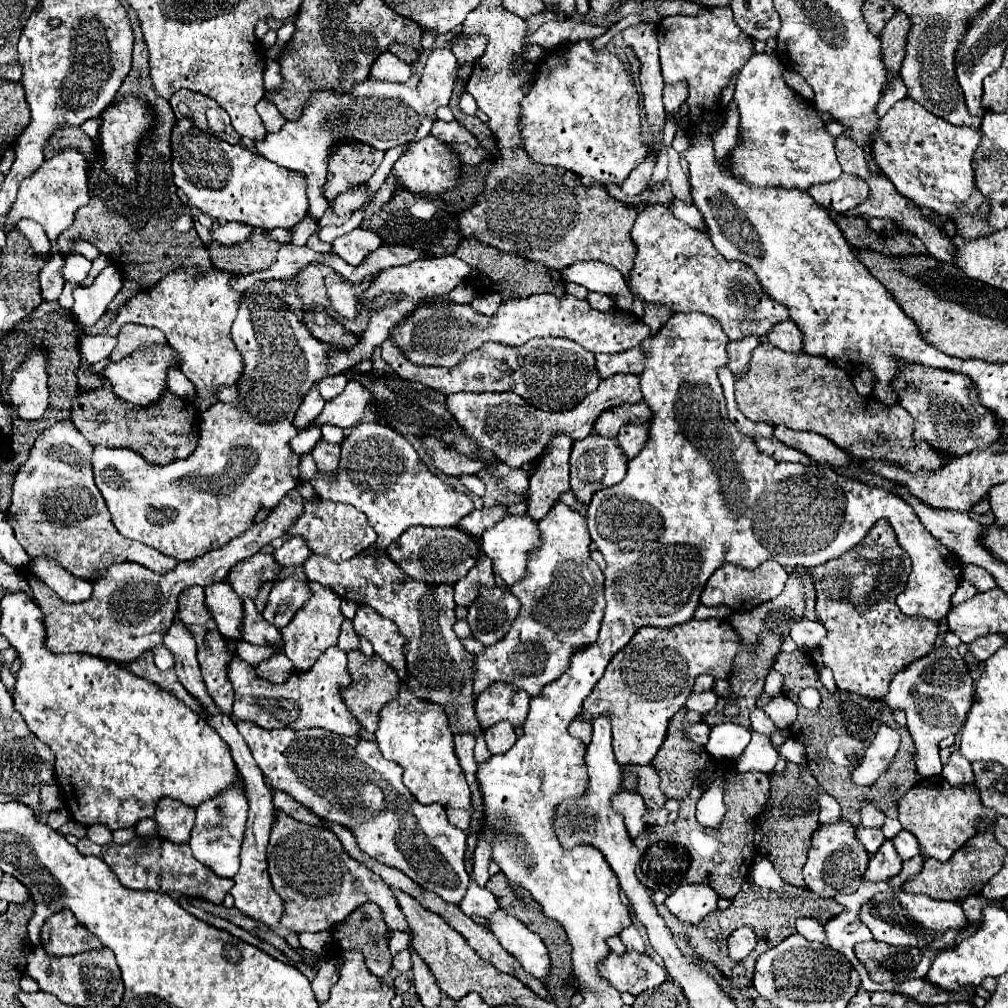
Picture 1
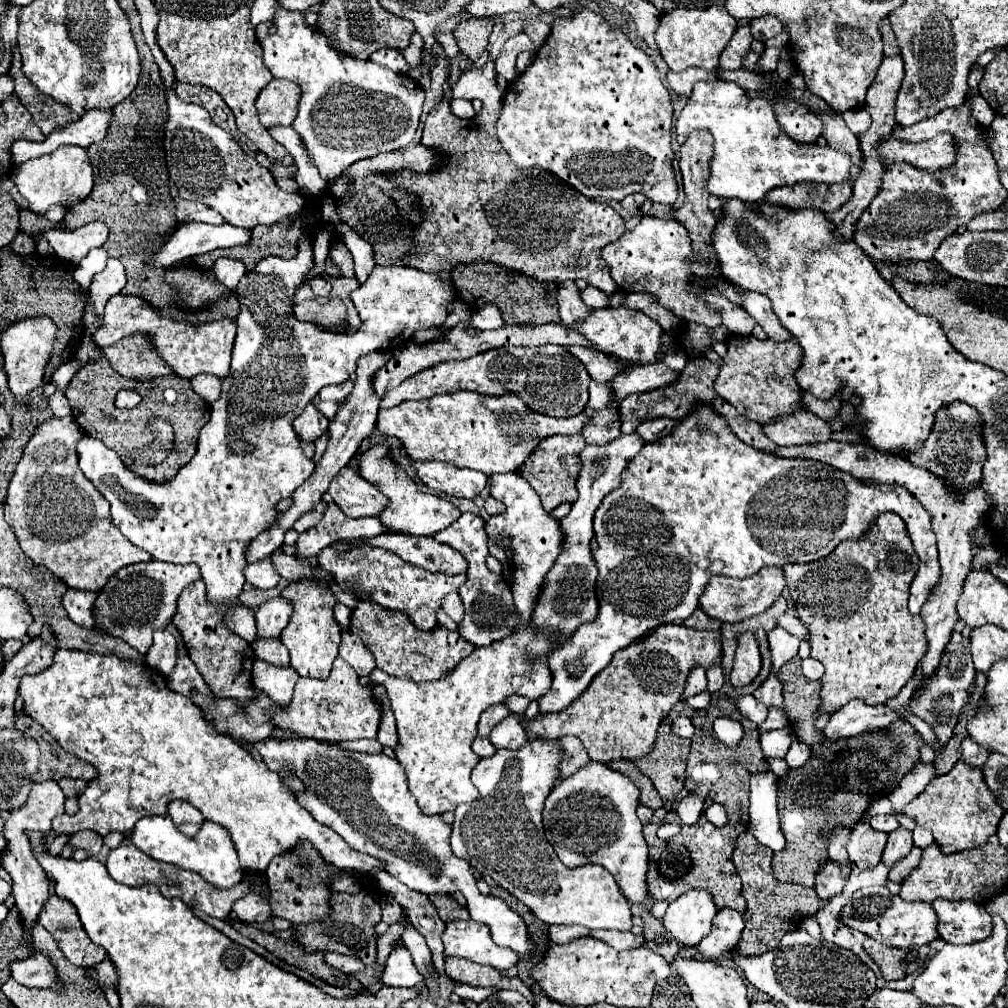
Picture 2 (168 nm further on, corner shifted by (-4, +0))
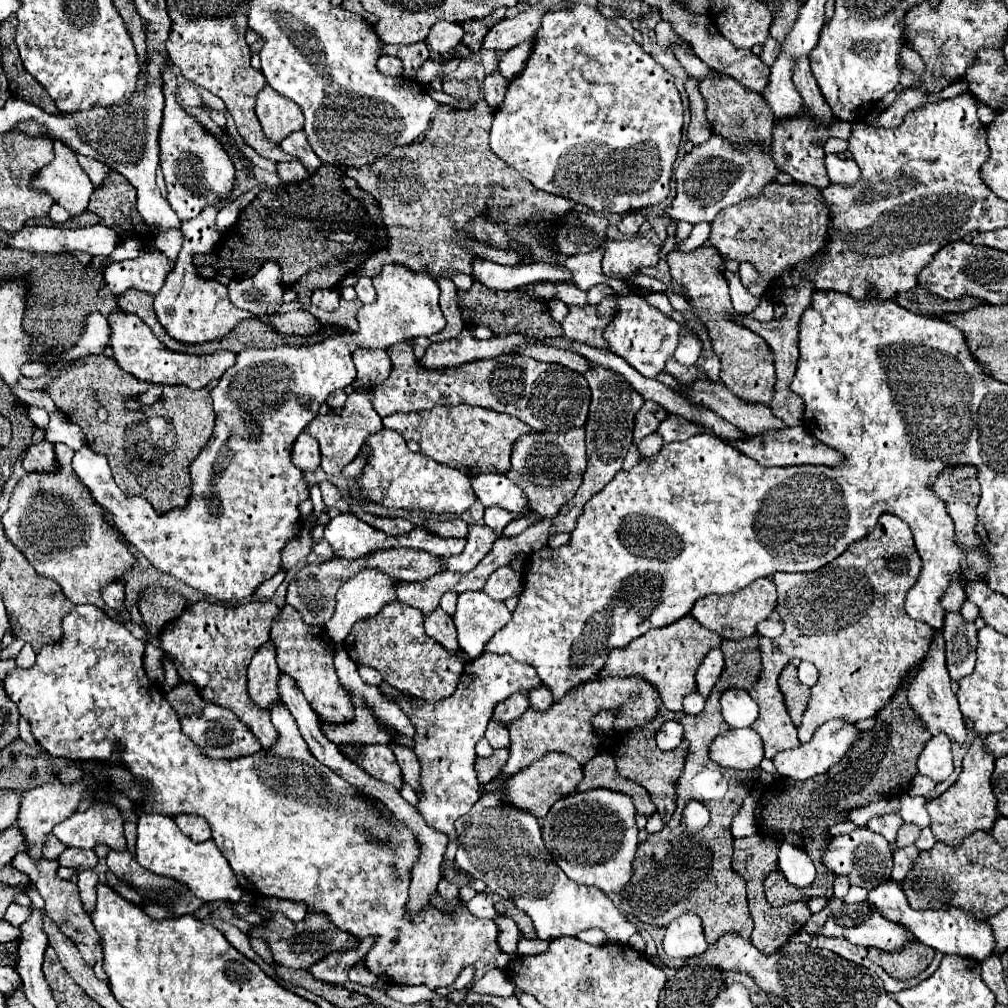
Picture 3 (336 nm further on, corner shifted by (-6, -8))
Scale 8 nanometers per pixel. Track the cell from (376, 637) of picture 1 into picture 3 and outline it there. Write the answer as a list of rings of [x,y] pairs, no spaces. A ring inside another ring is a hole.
[[[403,602],[387,604],[375,618],[355,624],[343,646],[351,660],[375,668],[393,688],[431,704],[449,698],[455,692],[463,672],[459,652],[449,654],[441,644],[425,636],[423,614]]]

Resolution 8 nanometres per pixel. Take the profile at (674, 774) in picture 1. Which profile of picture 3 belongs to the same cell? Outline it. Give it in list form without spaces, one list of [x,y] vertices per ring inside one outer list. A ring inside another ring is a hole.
[[[661,706],[661,708],[659,708],[659,714],[657,714],[649,724],[635,726],[635,728],[627,730],[627,732],[621,736],[621,742],[617,744],[617,748],[615,748],[615,752],[613,752],[617,772],[619,772],[623,778],[629,778],[629,780],[641,784],[641,786],[649,792],[649,796],[651,796],[653,804],[657,806],[657,812],[659,812],[659,816],[661,816],[661,820],[663,820],[665,824],[669,822],[669,818],[671,818],[671,814],[673,814],[673,810],[675,810],[675,798],[677,798],[677,796],[675,796],[675,784],[677,784],[679,774],[683,772],[685,756],[687,756],[687,750],[689,750],[687,740],[683,740],[683,742],[679,744],[679,748],[669,750],[669,752],[663,752],[663,750],[657,748],[657,744],[655,744],[655,730],[657,730],[663,722],[673,720],[673,718],[681,718],[681,714],[671,712],[671,710],[667,710],[667,708]]]

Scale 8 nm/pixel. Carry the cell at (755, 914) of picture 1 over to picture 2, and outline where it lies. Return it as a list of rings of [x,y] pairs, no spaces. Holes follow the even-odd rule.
[[[743,832],[735,842],[733,862],[737,866],[737,874],[741,876],[743,898],[747,902],[747,910],[743,912],[745,928],[737,944],[737,954],[743,956],[755,956],[775,948],[781,936],[797,930],[805,916],[817,914],[827,904],[827,900],[821,900],[813,888],[801,888],[797,884],[779,882],[771,870],[771,856],[773,850],[761,846],[749,832]]]

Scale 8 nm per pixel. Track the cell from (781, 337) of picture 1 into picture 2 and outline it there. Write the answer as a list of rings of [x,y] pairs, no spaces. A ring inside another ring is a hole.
[[[745,292],[743,308],[757,320],[757,324],[765,330],[765,334],[767,334],[771,340],[777,340],[777,342],[791,340],[789,330],[785,330],[785,328],[781,326],[781,322],[777,320],[775,312],[771,310],[771,302],[769,302],[767,296],[757,294],[757,292]]]

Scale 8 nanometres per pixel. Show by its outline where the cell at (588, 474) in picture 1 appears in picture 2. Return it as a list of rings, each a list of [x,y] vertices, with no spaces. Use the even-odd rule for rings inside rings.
[[[633,432],[633,434],[619,436],[617,440],[611,440],[609,444],[603,444],[603,446],[587,444],[583,448],[583,452],[579,456],[581,470],[577,476],[579,498],[573,502],[571,512],[563,520],[559,520],[559,526],[563,530],[561,554],[557,558],[557,562],[553,564],[551,572],[547,572],[547,576],[545,576],[541,596],[537,598],[533,616],[525,628],[519,628],[511,636],[497,640],[485,648],[475,648],[473,654],[469,654],[465,660],[461,660],[455,666],[455,670],[441,680],[417,684],[409,678],[401,680],[401,678],[389,676],[379,668],[375,668],[369,674],[371,682],[383,684],[387,688],[391,708],[395,712],[397,736],[399,736],[395,756],[401,762],[401,766],[405,768],[409,790],[417,798],[417,804],[425,814],[443,814],[447,810],[455,810],[463,802],[477,800],[477,788],[471,784],[471,770],[479,762],[479,756],[473,754],[471,742],[475,740],[475,728],[477,728],[481,712],[493,704],[503,702],[511,694],[521,694],[521,696],[527,696],[529,700],[539,700],[545,692],[549,692],[553,676],[549,672],[547,658],[549,658],[549,652],[553,652],[553,644],[563,644],[565,640],[569,640],[569,636],[573,636],[573,632],[577,632],[577,628],[581,624],[589,624],[589,620],[597,618],[599,604],[597,604],[597,596],[595,596],[595,580],[597,580],[599,572],[597,572],[597,564],[593,564],[593,554],[589,548],[589,542],[593,538],[593,514],[599,508],[601,500],[613,488],[621,486],[621,472],[629,464],[629,460],[633,460],[633,456],[641,450],[641,446],[643,446],[643,440],[639,438],[637,432]]]

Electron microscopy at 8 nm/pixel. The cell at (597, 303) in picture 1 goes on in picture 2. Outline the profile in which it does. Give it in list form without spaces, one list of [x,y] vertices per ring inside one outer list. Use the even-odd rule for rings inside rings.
[[[587,286],[583,292],[581,292],[581,298],[583,302],[593,308],[593,310],[599,310],[599,308],[607,308],[609,306],[609,294],[605,294],[603,290],[595,288],[595,286]]]

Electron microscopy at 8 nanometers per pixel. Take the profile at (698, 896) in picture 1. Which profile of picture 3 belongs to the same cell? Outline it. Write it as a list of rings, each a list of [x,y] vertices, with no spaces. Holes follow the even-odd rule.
[[[683,914],[673,920],[665,930],[663,950],[669,958],[691,958],[707,950],[701,920],[695,914]]]

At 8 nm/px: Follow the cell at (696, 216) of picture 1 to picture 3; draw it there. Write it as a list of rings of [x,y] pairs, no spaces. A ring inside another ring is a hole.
[[[577,4],[571,8],[559,8],[549,10],[541,18],[541,26],[537,30],[537,38],[533,44],[533,52],[525,64],[525,70],[511,80],[503,104],[497,108],[491,128],[491,148],[493,152],[503,158],[511,168],[515,168],[525,180],[529,180],[535,188],[563,196],[573,200],[575,204],[583,204],[595,212],[613,212],[613,214],[625,214],[629,210],[655,206],[667,200],[669,196],[669,182],[671,182],[671,170],[673,162],[677,158],[679,142],[681,142],[681,126],[683,126],[683,106],[681,96],[675,88],[675,78],[659,66],[625,30],[621,30],[613,20],[607,20],[597,8],[587,4]]]

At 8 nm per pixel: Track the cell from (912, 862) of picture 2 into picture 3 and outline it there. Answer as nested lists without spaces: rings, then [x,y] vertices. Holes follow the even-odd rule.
[[[917,846],[895,848],[895,852],[893,852],[893,862],[895,862],[895,866],[893,866],[893,874],[891,874],[891,878],[893,878],[895,882],[903,882],[903,876],[911,870],[913,862],[917,860],[917,856],[919,856]]]

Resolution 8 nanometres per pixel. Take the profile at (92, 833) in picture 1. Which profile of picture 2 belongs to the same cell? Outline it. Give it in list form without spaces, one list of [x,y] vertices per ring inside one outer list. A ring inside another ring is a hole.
[[[89,830],[73,834],[73,836],[69,838],[69,842],[71,842],[73,850],[83,848],[83,850],[89,852],[89,856],[95,856],[95,854],[101,850],[101,846],[103,846],[103,838],[97,836],[97,832],[89,832]]]

